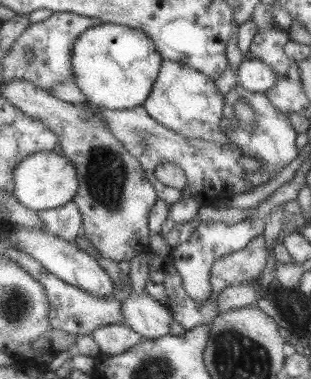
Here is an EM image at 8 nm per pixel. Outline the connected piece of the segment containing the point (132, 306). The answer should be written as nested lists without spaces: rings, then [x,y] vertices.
[[[144,289],[143,293],[143,295],[133,293],[121,303],[121,311],[125,319],[125,325],[128,325],[132,331],[138,333],[144,339],[159,339],[171,334],[171,323],[174,319],[169,308],[150,296],[146,289]]]

